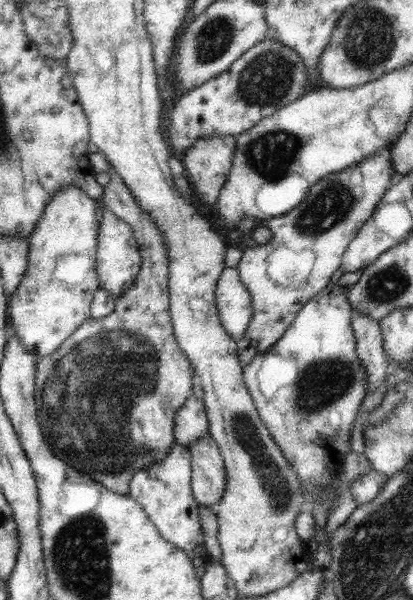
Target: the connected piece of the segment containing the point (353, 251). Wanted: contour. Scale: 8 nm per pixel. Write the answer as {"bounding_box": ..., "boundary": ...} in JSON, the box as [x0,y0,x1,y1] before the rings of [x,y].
{"bounding_box":[341,215,396,273],"boundary":[[[372,215],[363,223],[354,239],[350,241],[341,257],[341,267],[345,273],[361,271],[396,245],[396,241],[376,227]]]}

